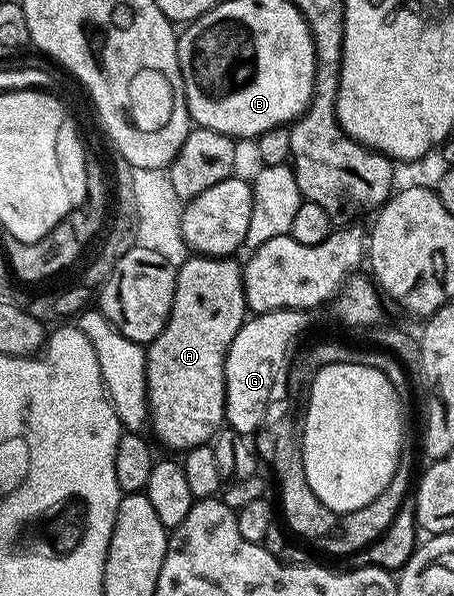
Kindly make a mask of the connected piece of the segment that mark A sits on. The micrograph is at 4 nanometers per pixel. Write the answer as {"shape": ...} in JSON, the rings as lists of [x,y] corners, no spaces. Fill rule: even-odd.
{"shape":[[[193,254],[176,273],[174,301],[170,317],[154,342],[147,344],[146,385],[148,386],[148,418],[153,431],[168,447],[177,453],[192,447],[205,446],[216,432],[225,426],[226,377],[224,362],[230,349],[230,341],[244,324],[248,302],[244,296],[244,273],[241,264],[232,257],[215,259],[209,255]]]}

